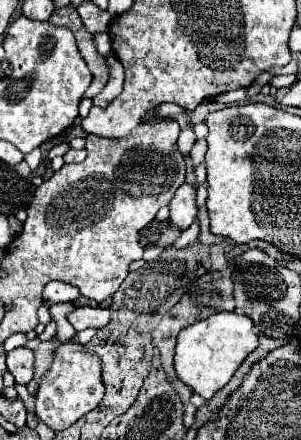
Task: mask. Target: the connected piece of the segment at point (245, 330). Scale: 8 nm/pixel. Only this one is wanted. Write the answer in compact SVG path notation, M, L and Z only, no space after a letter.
M218 312L206 320L200 320L178 334L174 366L180 380L184 380L196 394L210 400L218 390L222 390L238 366L246 360L250 352L258 348L258 334L248 316L236 312Z

